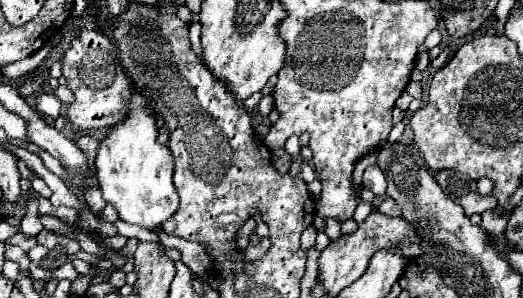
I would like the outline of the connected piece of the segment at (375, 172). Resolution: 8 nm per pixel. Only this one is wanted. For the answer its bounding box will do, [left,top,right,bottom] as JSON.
[362,165,386,195]

